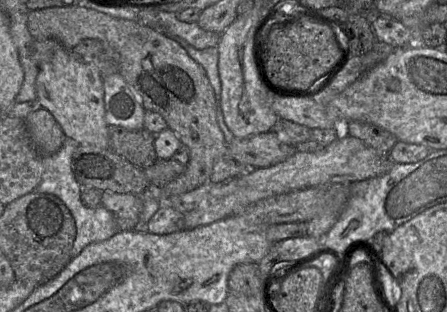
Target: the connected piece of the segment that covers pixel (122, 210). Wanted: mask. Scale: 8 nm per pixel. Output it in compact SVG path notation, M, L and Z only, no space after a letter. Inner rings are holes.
M105 191L102 193L101 206L112 213L120 232L132 231L143 210L141 196L131 193Z

